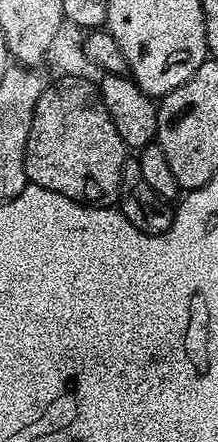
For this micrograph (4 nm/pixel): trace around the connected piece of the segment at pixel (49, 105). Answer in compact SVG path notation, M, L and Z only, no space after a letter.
M82 77L56 78L49 83L34 106L34 122L26 142L26 178L42 190L54 190L74 202L94 208L111 208L120 199L120 183L126 159L124 140L118 134L97 85Z

